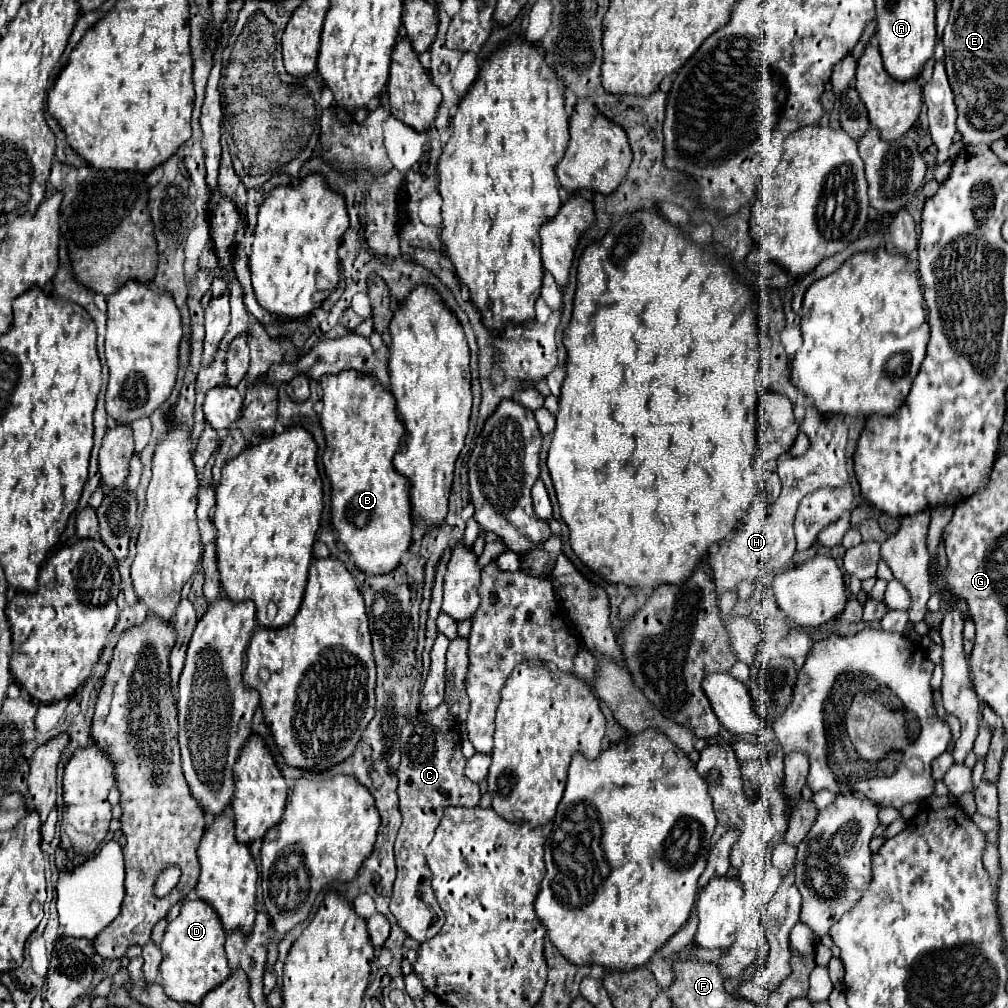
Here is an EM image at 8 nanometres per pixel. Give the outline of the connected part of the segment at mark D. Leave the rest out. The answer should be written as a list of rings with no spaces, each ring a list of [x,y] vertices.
[[[188,898],[182,902],[182,910],[174,922],[168,924],[162,938],[162,986],[164,992],[176,1002],[200,1004],[202,998],[216,986],[220,986],[230,976],[230,966],[224,952],[226,930],[210,904],[200,898]]]

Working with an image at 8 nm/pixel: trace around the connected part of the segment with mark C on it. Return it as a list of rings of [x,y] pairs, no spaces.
[[[442,702],[436,710],[418,714],[412,718],[400,736],[400,752],[402,762],[398,770],[400,786],[400,812],[402,826],[398,830],[398,838],[394,842],[396,856],[396,880],[394,894],[390,900],[390,912],[398,920],[398,926],[414,940],[426,942],[434,938],[442,924],[444,912],[440,910],[436,896],[430,888],[430,870],[424,858],[424,850],[434,838],[434,830],[440,824],[440,818],[448,806],[474,808],[480,802],[478,784],[470,782],[464,774],[464,756],[460,748],[460,726],[456,720],[448,716],[448,706]]]

